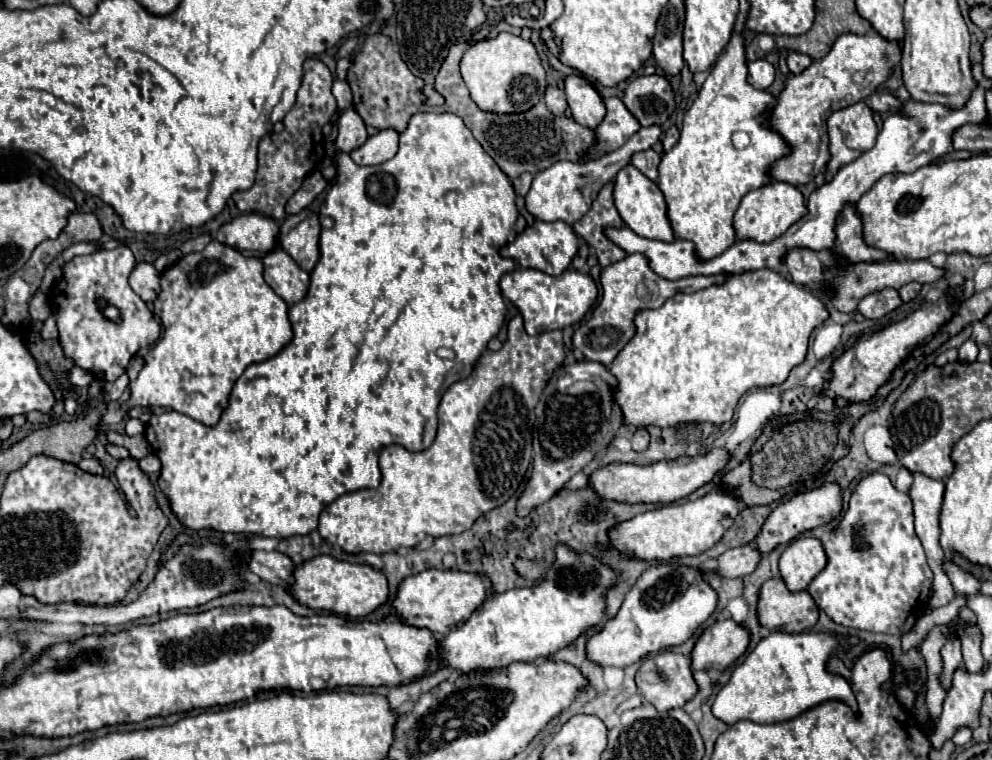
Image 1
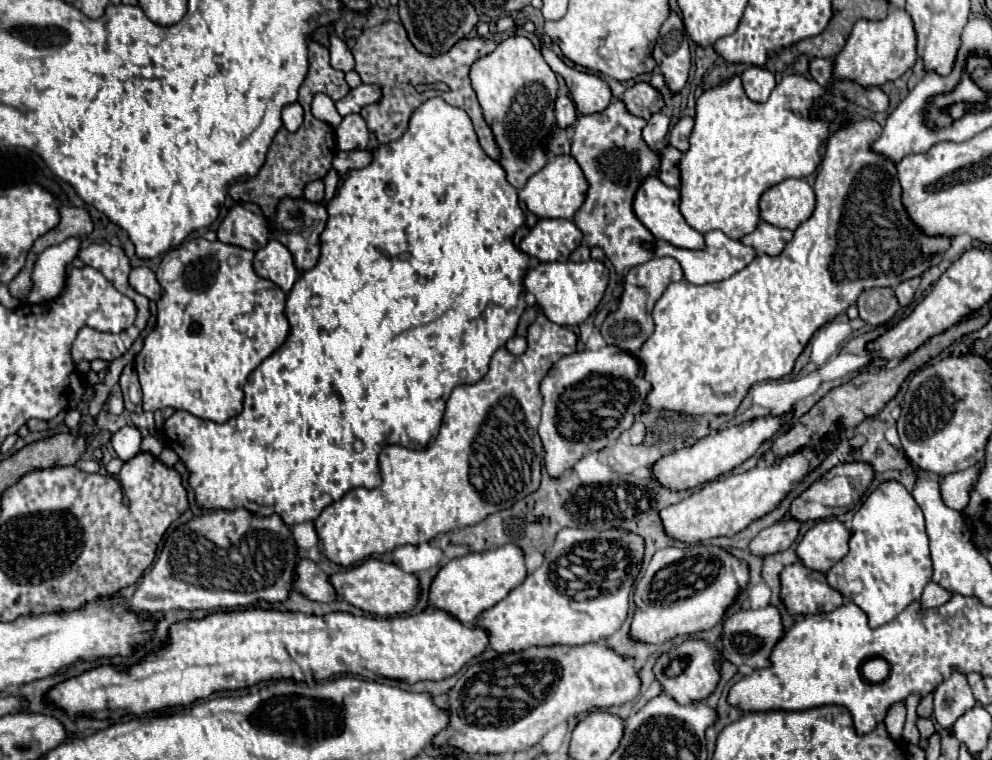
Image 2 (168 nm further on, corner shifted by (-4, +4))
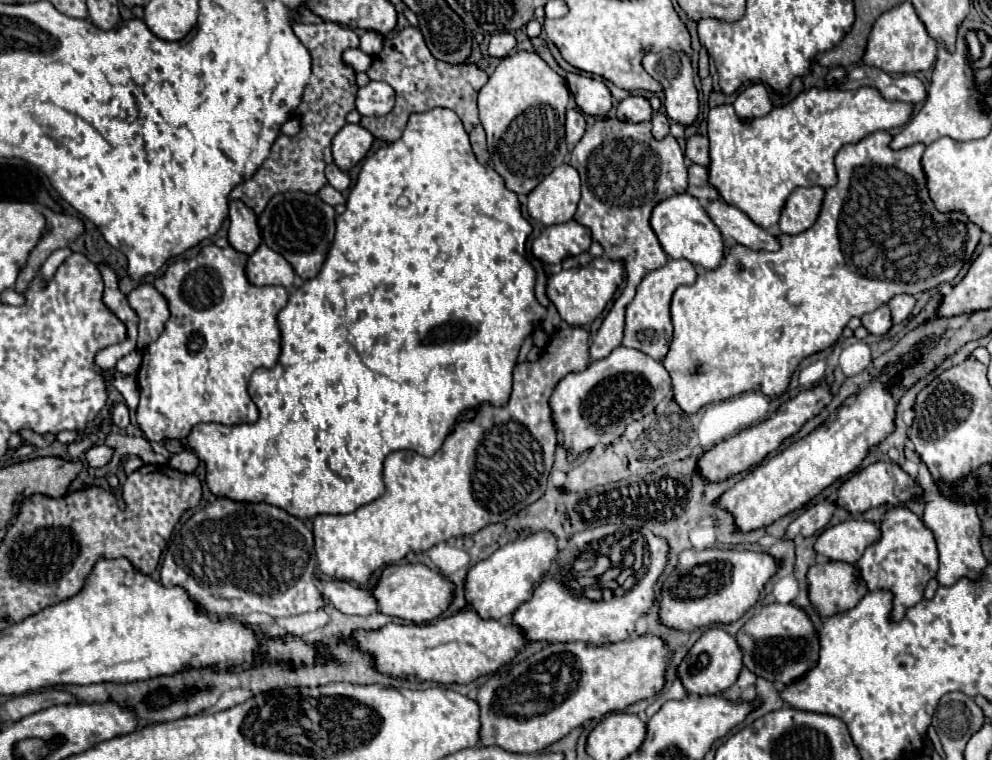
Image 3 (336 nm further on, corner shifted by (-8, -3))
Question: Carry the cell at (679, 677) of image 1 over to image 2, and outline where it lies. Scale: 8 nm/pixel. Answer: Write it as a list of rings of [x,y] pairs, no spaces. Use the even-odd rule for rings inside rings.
[[[684,640],[682,644],[674,646],[670,654],[662,654],[656,660],[652,670],[654,670],[656,680],[662,686],[662,692],[666,692],[678,704],[690,704],[696,700],[704,700],[714,692],[720,680],[720,674],[716,668],[718,658],[720,658],[718,652],[712,646],[706,646],[702,640]]]

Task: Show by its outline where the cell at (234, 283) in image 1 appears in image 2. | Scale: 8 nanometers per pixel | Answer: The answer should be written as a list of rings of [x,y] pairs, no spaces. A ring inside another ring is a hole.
[[[196,238],[196,240],[190,240],[190,242],[184,242],[182,246],[170,250],[166,254],[166,258],[162,260],[162,266],[156,270],[156,276],[158,276],[158,282],[160,286],[164,288],[164,296],[156,302],[156,308],[158,308],[158,314],[156,314],[156,326],[150,330],[150,334],[146,336],[144,340],[144,348],[140,350],[140,354],[136,356],[136,362],[134,362],[134,368],[136,368],[136,374],[138,374],[138,380],[140,380],[140,386],[142,386],[142,398],[144,398],[144,410],[160,410],[160,408],[174,408],[174,410],[186,410],[198,418],[204,418],[204,420],[212,420],[212,422],[226,422],[228,418],[240,414],[242,410],[242,400],[244,400],[244,392],[242,392],[242,386],[246,384],[246,378],[248,374],[264,360],[268,358],[274,350],[278,350],[284,340],[288,338],[288,332],[290,332],[290,324],[286,320],[286,314],[284,314],[284,306],[286,306],[286,294],[276,286],[272,284],[272,280],[266,280],[266,278],[260,278],[256,272],[254,272],[254,266],[252,266],[252,260],[254,260],[254,252],[250,250],[244,250],[240,246],[232,246],[232,244],[224,244],[220,240],[214,240],[214,242],[208,242],[204,238]],[[170,258],[176,258],[182,262],[182,274],[168,282],[164,280],[162,276],[162,270],[164,270],[164,264],[170,260]]]

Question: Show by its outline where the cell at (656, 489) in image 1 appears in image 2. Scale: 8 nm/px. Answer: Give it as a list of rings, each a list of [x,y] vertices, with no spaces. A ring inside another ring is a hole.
[[[786,414],[786,416],[764,416],[764,418],[754,418],[754,420],[738,424],[738,426],[730,426],[730,428],[720,430],[716,434],[710,434],[710,436],[698,440],[692,448],[682,448],[682,450],[676,450],[676,452],[656,460],[650,468],[652,478],[656,482],[660,482],[664,488],[674,490],[674,492],[682,492],[682,490],[712,482],[718,476],[728,474],[732,468],[740,466],[750,456],[754,456],[756,450],[760,448],[760,444],[764,440],[772,438],[778,432],[778,428],[788,420],[790,420],[790,414]]]

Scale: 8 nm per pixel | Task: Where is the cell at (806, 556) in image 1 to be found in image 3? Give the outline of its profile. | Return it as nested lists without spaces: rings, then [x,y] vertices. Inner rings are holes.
[[[848,519],[834,527],[828,527],[816,541],[814,549],[830,559],[856,563],[864,549],[880,539],[880,527],[864,519]]]

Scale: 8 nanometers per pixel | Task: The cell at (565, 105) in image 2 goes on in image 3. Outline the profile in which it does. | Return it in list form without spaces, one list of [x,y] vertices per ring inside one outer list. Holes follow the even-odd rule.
[[[568,109],[566,113],[566,141],[568,145],[576,145],[586,131],[584,115],[578,109]]]

